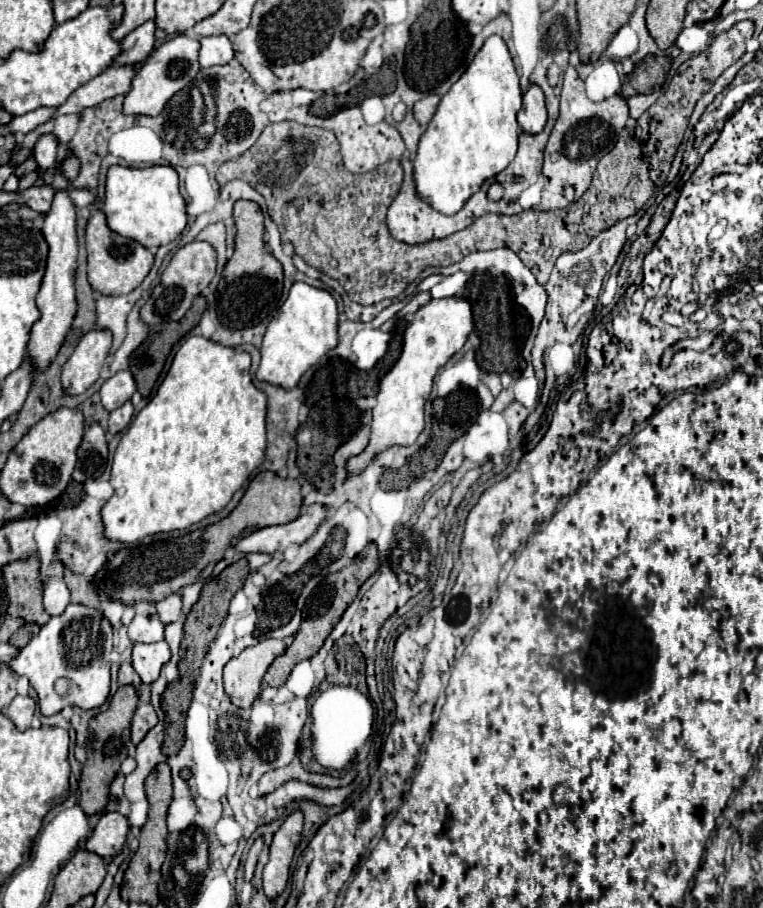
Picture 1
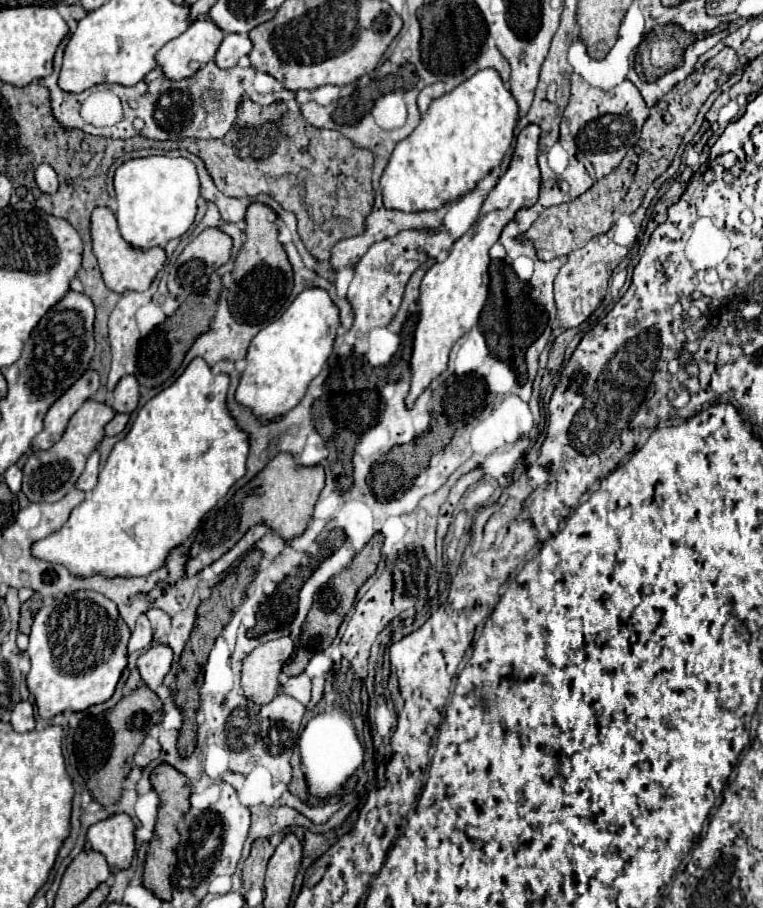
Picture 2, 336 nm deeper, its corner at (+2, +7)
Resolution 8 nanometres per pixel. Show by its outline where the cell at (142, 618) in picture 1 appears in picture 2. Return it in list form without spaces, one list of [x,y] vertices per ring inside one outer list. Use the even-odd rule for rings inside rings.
[[[140,615],[136,621],[136,629],[132,631],[130,643],[128,643],[128,651],[144,651],[152,645],[152,629],[150,629],[150,621],[146,615]]]

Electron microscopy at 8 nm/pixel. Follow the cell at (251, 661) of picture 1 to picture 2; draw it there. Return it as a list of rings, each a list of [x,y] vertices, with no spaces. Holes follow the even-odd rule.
[[[280,637],[256,647],[242,665],[242,691],[248,701],[258,705],[270,703],[280,689],[278,675],[284,663],[294,653],[294,641],[290,637]]]

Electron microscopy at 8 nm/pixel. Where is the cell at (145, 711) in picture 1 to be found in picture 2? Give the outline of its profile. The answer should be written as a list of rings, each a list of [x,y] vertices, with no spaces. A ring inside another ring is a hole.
[[[148,735],[148,737],[144,739],[144,743],[138,747],[136,757],[134,757],[134,763],[136,763],[140,769],[144,769],[144,767],[150,765],[154,759],[158,759],[158,755],[160,755],[160,743],[158,743],[152,735]]]

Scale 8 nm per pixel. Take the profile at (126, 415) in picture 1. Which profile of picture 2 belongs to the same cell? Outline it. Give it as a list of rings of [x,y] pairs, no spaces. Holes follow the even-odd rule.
[[[116,415],[108,425],[106,425],[106,435],[108,437],[114,437],[114,435],[120,435],[128,425],[128,415]]]

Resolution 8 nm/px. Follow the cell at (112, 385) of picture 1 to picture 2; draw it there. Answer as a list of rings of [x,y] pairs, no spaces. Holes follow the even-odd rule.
[[[126,375],[120,379],[120,383],[114,389],[114,403],[112,409],[116,409],[118,413],[132,413],[138,407],[138,399],[140,399],[140,391],[138,391],[138,381],[134,375]]]

